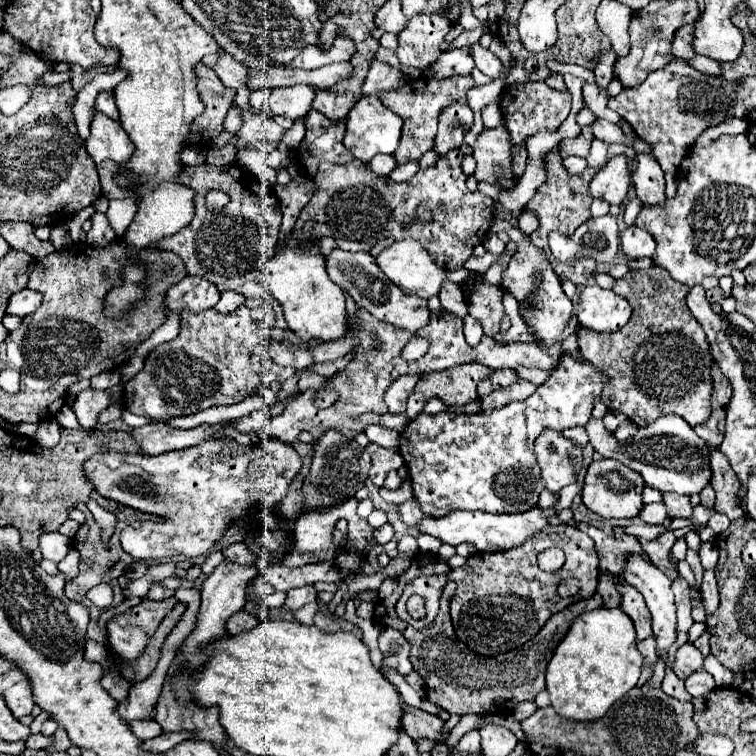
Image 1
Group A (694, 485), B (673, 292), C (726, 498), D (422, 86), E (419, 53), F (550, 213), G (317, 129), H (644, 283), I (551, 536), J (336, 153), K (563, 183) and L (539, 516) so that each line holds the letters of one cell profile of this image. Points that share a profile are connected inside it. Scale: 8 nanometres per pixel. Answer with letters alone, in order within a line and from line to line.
A
B H
C
D
E
F K
G J
I
L

